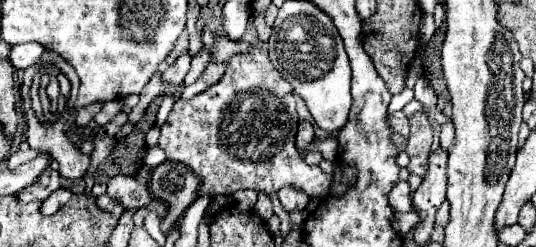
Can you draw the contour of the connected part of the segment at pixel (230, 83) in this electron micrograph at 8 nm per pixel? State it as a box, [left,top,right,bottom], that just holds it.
[160,48,332,198]

